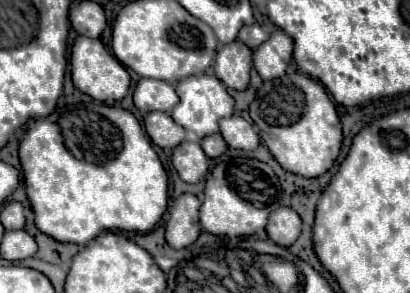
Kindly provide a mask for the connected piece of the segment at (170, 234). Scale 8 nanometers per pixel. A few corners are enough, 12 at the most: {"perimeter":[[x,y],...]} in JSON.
{"perimeter":[[199,198],[173,200],[165,238],[173,248],[191,246],[201,234]]}

